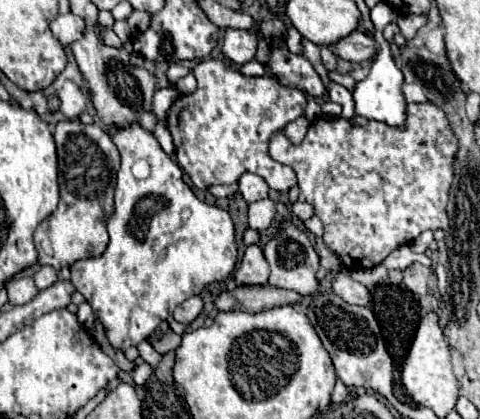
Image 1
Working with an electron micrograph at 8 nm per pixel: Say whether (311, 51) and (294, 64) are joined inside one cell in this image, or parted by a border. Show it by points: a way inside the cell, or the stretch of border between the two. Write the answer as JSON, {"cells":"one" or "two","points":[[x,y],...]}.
{"cells":"two","points":[[302,54],[312,63],[318,75],[324,80],[330,93]]}

